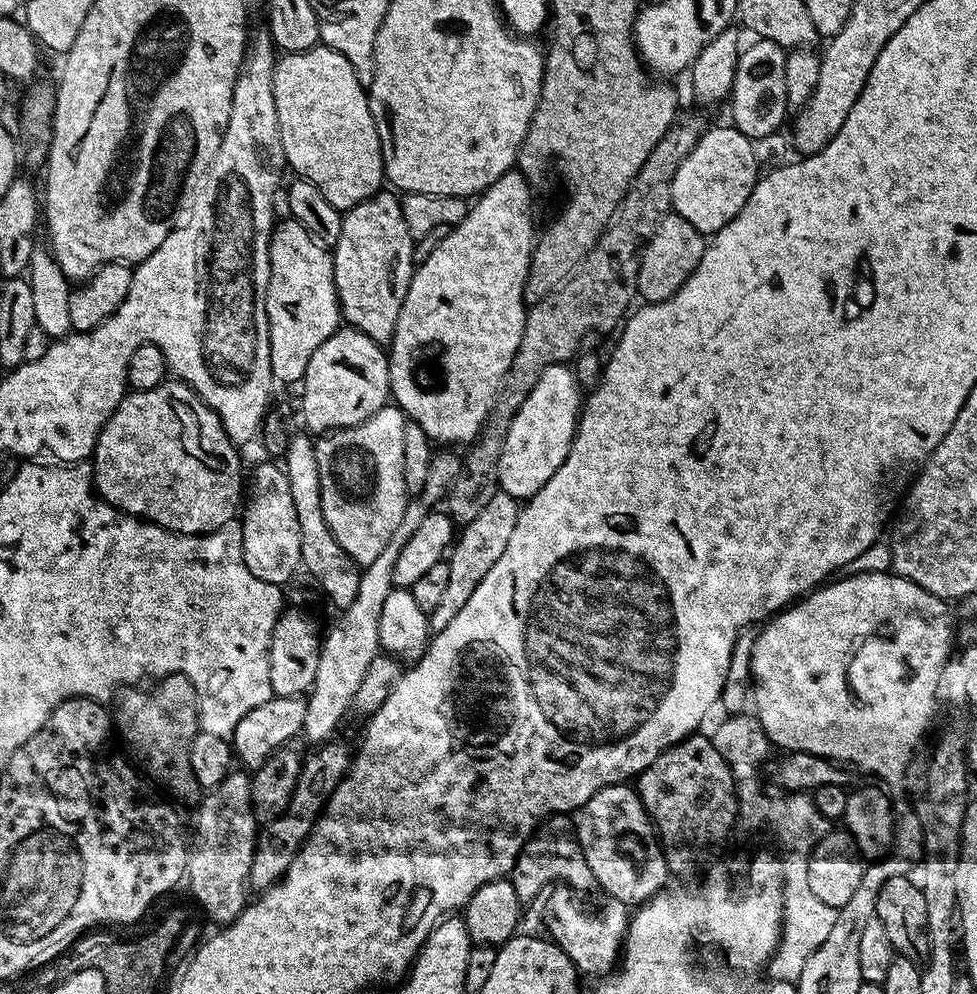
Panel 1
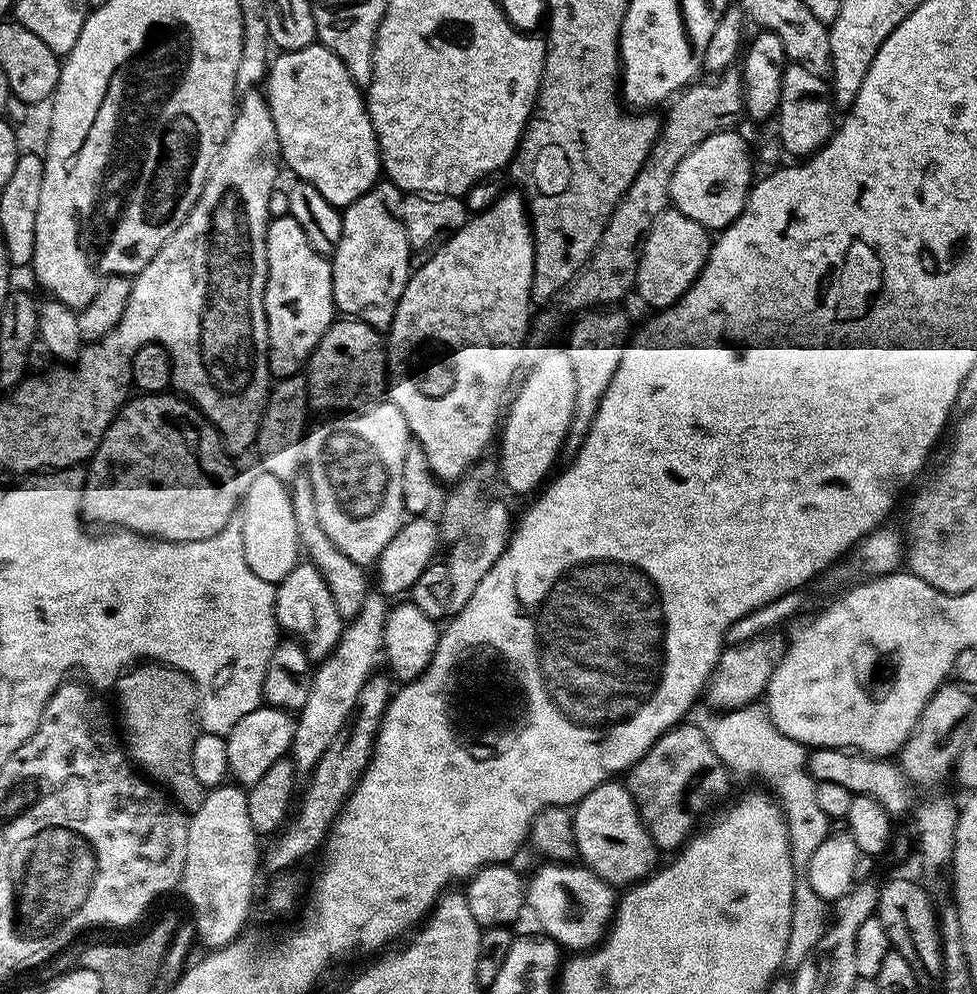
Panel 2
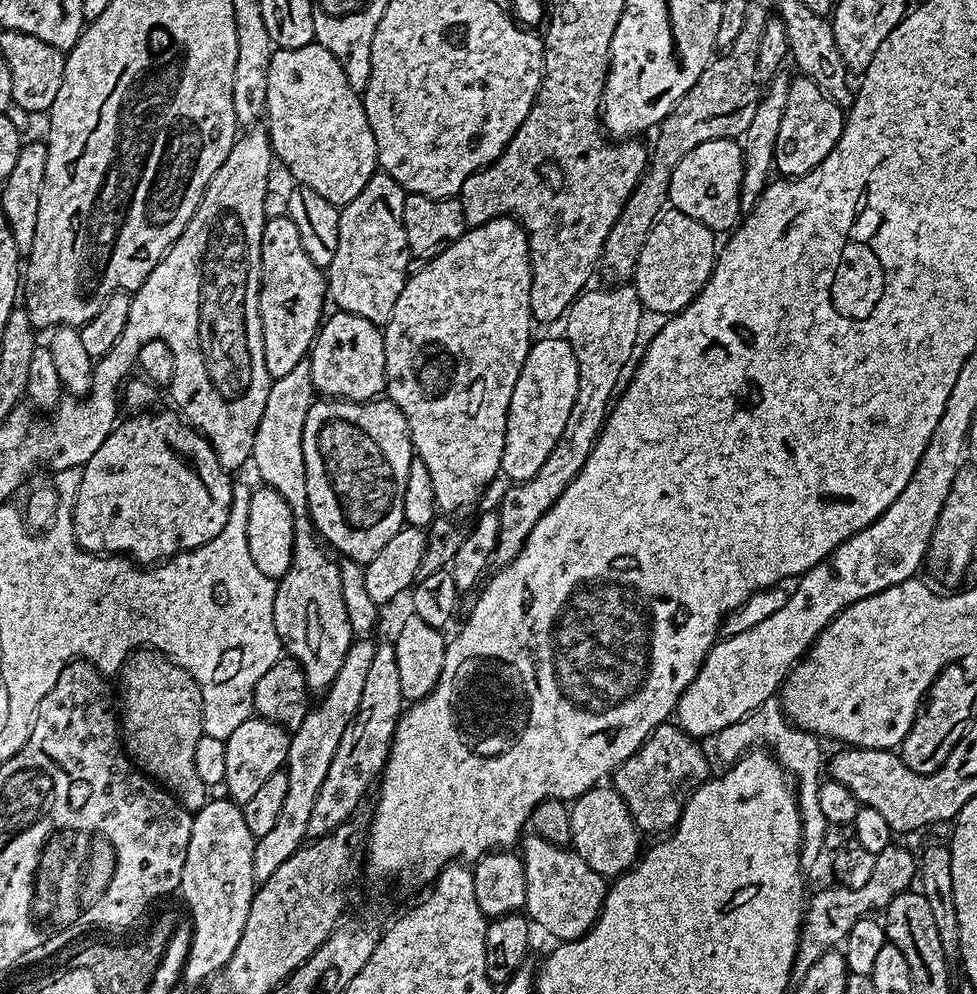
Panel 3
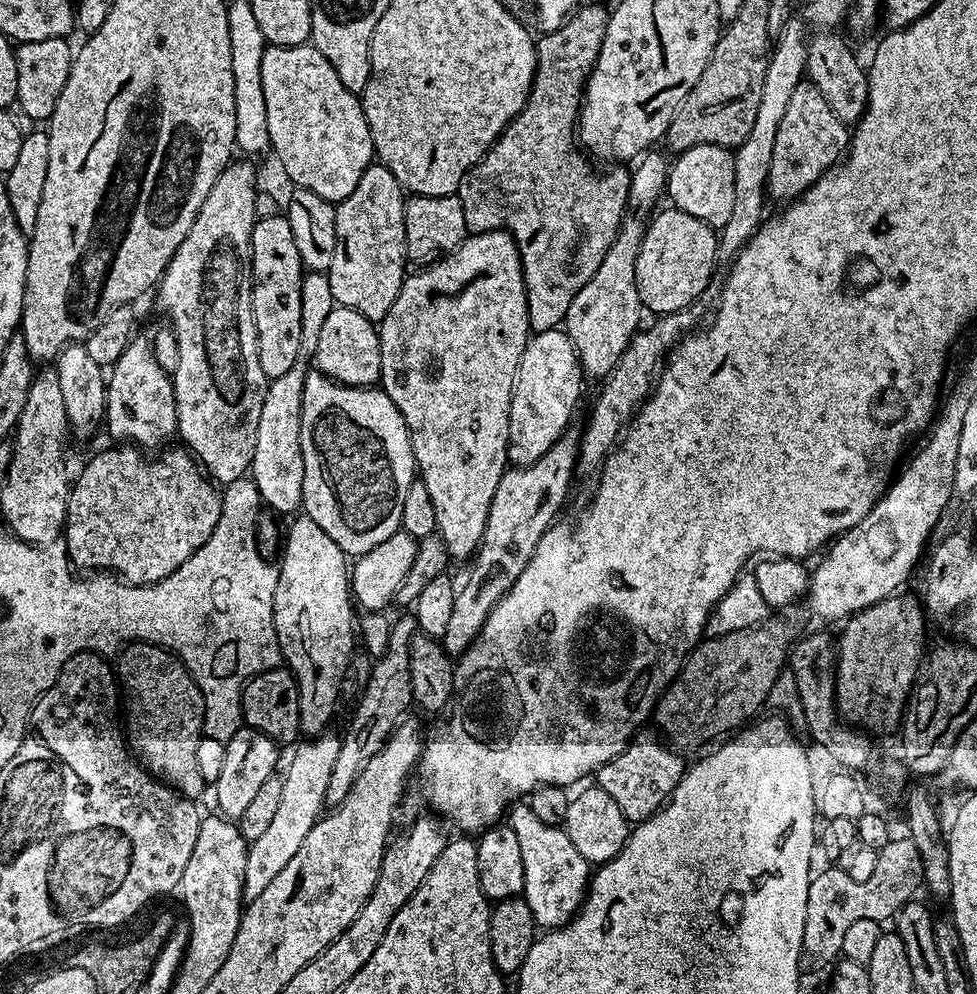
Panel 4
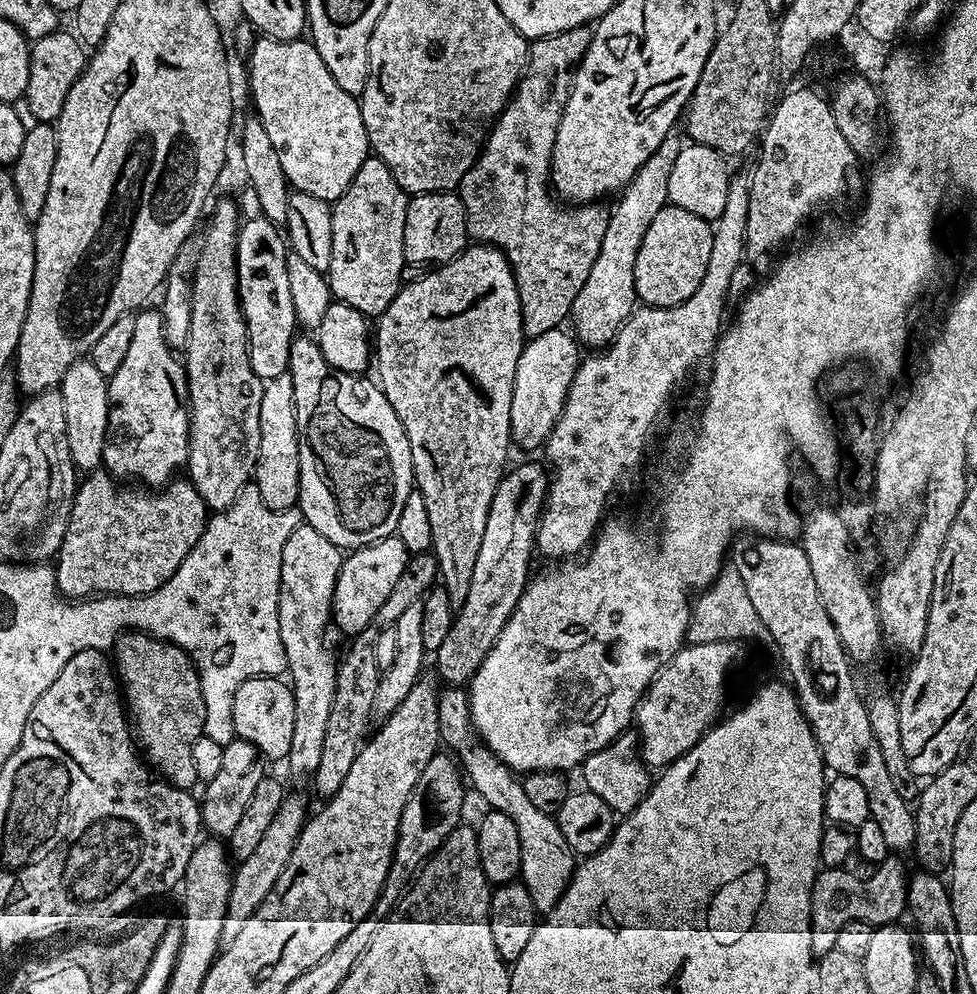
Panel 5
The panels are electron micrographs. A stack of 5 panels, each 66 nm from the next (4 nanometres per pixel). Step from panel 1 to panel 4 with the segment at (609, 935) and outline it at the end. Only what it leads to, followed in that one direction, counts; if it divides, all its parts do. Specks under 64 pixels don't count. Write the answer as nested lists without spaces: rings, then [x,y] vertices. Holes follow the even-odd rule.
[[[527,802],[511,805],[506,816],[508,827],[514,830],[518,846],[522,850],[522,866],[526,869],[524,901],[530,906],[537,925],[551,930],[569,924],[580,911],[590,883],[590,865],[582,854],[578,854],[574,842],[570,842],[563,827],[546,825]]]

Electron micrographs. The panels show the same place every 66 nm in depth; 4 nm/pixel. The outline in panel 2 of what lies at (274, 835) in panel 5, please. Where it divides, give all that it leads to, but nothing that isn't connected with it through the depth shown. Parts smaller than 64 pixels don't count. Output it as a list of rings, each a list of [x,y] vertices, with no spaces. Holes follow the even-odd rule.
[[[379,590],[369,591],[362,610],[354,619],[347,621],[340,635],[338,646],[322,661],[312,673],[310,694],[306,706],[302,706],[296,716],[296,729],[290,759],[297,773],[309,774],[315,764],[326,753],[334,738],[337,738],[357,710],[359,695],[369,678],[377,671],[376,663],[381,663],[384,651],[384,627],[390,611],[389,601]]]

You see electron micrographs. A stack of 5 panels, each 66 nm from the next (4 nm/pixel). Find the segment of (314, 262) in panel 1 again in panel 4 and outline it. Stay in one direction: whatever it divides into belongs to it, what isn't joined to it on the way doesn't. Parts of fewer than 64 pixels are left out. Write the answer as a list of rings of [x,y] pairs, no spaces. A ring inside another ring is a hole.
[[[287,215],[257,219],[252,231],[252,309],[258,330],[258,362],[262,362],[262,374],[266,374],[269,381],[282,377],[297,357],[298,344],[302,340],[302,282],[305,275],[298,242],[294,242],[294,230],[290,230]]]

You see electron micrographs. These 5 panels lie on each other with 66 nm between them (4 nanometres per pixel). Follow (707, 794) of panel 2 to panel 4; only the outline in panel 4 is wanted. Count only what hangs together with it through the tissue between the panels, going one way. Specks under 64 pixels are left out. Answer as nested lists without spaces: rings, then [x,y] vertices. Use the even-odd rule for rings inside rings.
[[[637,731],[632,741],[594,774],[595,787],[606,790],[606,794],[618,802],[618,810],[622,810],[622,814],[633,825],[641,824],[667,804],[686,771],[686,763],[680,757],[683,755],[669,747],[655,731],[648,731]]]

